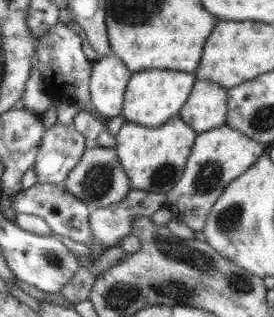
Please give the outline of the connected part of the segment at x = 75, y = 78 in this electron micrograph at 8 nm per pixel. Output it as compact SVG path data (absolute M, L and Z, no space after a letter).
M57 21L51 26L36 44L34 61L42 73L49 96L59 103L70 103L80 110L85 104L90 104L89 82L92 63L82 50L82 40L74 30L68 29L64 23Z

